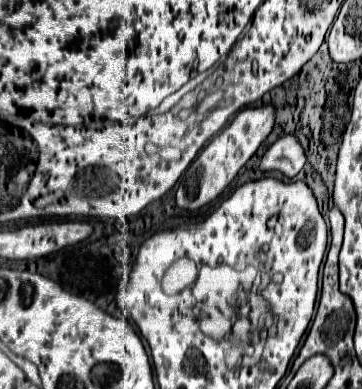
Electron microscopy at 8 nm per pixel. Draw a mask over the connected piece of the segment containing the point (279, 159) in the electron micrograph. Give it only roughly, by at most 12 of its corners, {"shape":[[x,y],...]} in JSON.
{"shape":[[294,134],[280,136],[262,156],[262,172],[294,178],[306,154]]}

